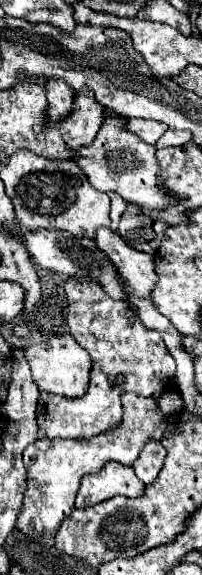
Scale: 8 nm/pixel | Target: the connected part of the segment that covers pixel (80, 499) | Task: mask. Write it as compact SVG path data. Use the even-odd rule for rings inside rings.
M109 461L103 465L99 473L85 475L81 489L75 499L77 509L87 509L91 505L97 505L101 501L111 499L113 495L125 495L125 497L139 497L143 495L143 481L137 479L133 467Z

